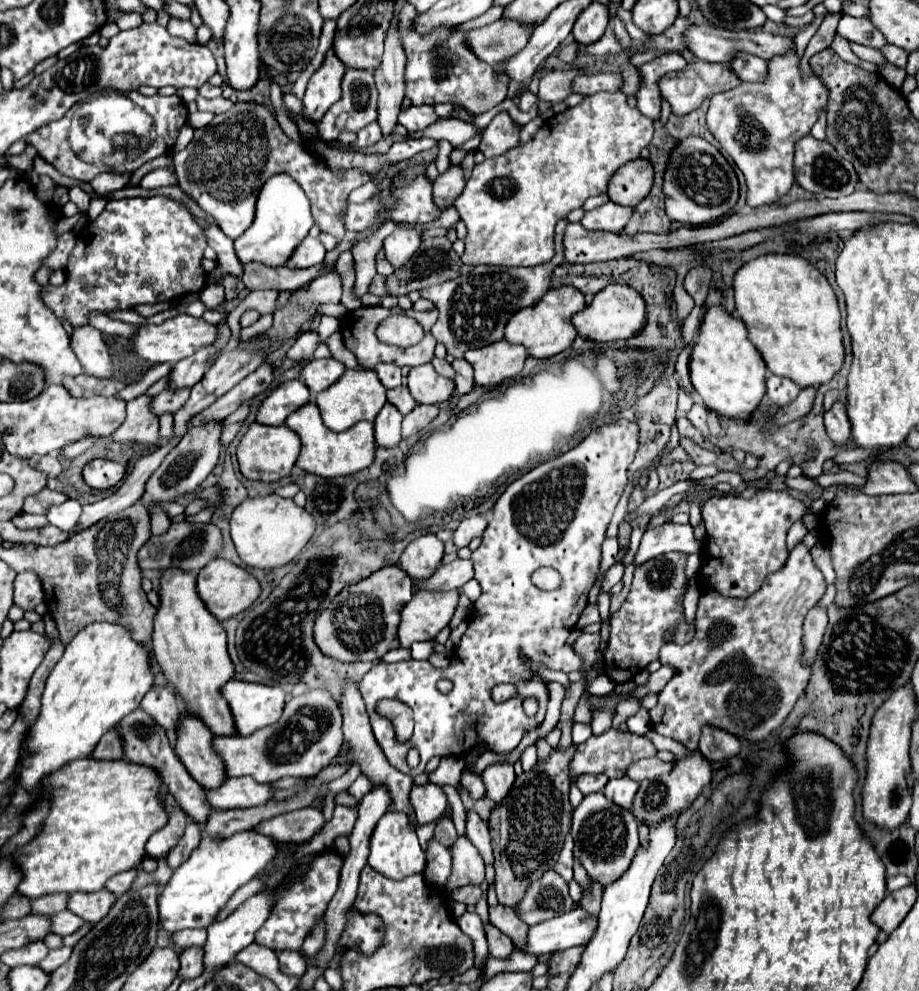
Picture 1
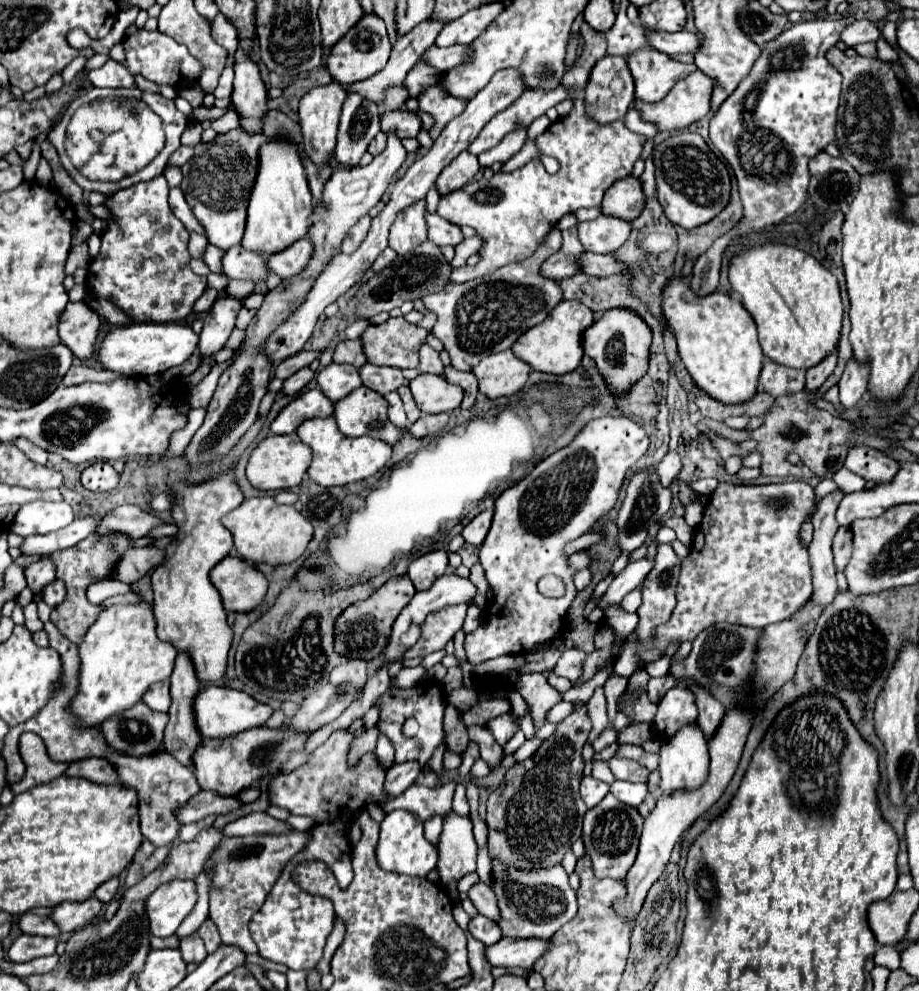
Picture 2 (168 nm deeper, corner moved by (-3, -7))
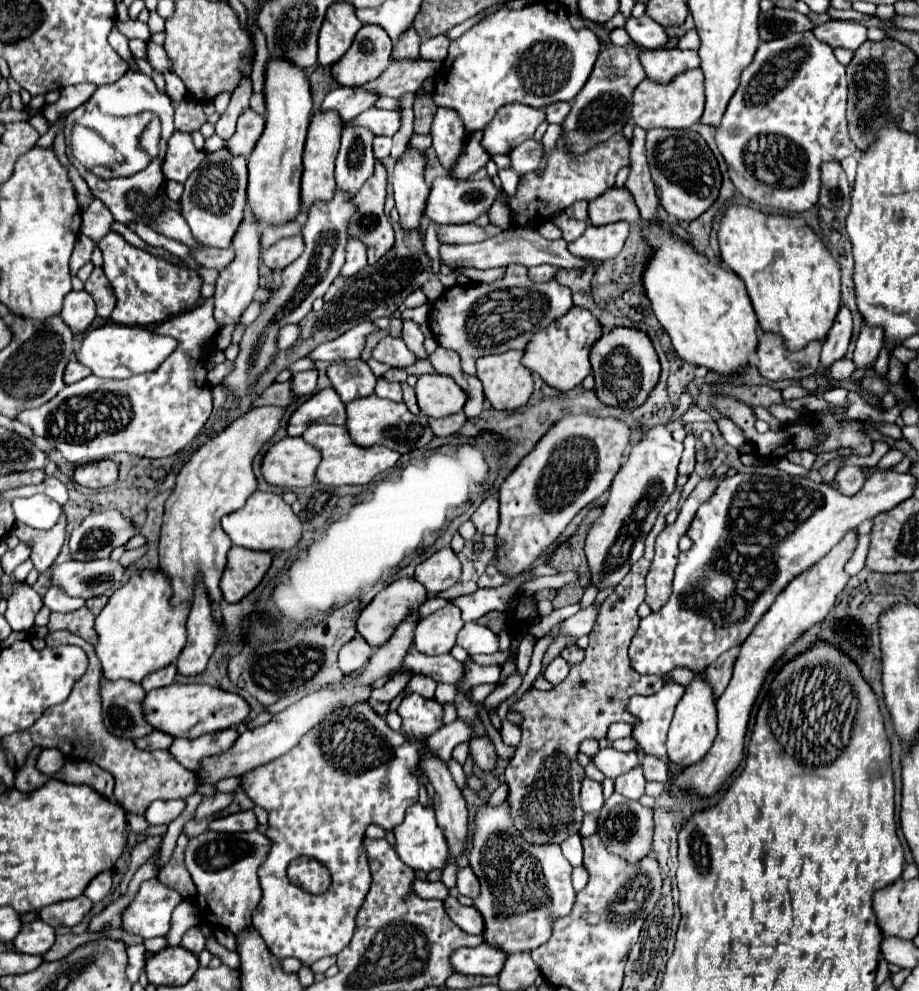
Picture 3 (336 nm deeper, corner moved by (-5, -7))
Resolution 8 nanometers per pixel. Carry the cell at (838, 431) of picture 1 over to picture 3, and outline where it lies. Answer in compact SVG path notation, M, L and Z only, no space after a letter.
M863 324L861 334L857 338L857 346L855 346L855 354L853 354L853 362L857 368L863 366L871 366L877 360L879 350L883 348L883 330L879 328L871 328L867 324Z

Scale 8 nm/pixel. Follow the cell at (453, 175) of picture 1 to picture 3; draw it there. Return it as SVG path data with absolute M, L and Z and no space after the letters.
M481 130L469 134L469 138L467 138L467 142L463 146L463 152L461 152L461 156L459 156L459 160L457 160L455 170L453 170L451 176L467 180L473 172L477 172L479 168L483 168L491 160L491 156L487 154L487 150L483 150L483 146L481 146L481 138L483 138Z

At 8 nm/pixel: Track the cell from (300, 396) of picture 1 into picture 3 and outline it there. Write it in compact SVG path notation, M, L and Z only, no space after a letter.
M325 388L313 394L307 402L303 402L291 416L287 432L289 436L301 436L311 424L339 424L343 426L347 420L345 404L335 394L333 388Z

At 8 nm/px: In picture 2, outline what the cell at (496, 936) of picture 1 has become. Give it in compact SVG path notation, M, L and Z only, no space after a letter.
M475 916L475 918L471 918L471 922L469 922L469 932L477 938L477 940L481 940L483 944L487 944L487 946L493 946L493 942L499 942L501 938L503 938L503 934L501 934L501 928L497 926L497 924L493 924L493 920L489 920L489 918L485 918L485 916Z

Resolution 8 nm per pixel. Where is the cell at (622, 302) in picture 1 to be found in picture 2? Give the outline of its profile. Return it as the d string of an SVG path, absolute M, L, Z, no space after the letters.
M625 308L605 310L583 334L585 354L589 354L595 360L599 372L617 392L627 390L647 372L649 346L651 346L651 328L639 314L633 314L633 310Z

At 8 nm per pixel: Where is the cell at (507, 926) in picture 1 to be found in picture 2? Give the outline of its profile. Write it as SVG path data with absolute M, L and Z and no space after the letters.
M479 882L477 886L473 886L469 890L469 900L475 904L479 914L491 918L493 922L497 922L497 918L501 918L501 910L497 910L497 898L487 884Z

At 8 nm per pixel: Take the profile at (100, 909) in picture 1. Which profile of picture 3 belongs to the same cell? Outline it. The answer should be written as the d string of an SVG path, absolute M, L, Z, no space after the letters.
M81 894L81 898L73 898L73 900L63 900L55 906L47 906L43 910L37 912L37 916L47 922L53 928L73 928L77 926L85 914L91 910L93 902Z

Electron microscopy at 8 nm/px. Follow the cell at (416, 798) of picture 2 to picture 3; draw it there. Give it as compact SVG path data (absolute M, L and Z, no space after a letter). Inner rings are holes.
M361 702L351 710L341 710L339 714L331 714L331 718L323 718L323 722L315 726L311 734L305 734L299 746L283 754L283 758L275 758L275 762L259 766L259 770L241 774L241 788L247 798L269 814L265 836L271 840L271 848L267 860L259 866L263 898L253 912L253 928L263 936L277 958L295 956L305 966L311 966L323 956L339 954L339 950L351 942L355 916L371 886L371 870L363 844L365 828L377 824L383 830L393 830L403 822L405 810L419 800L419 784L411 772L411 754L415 754L415 744L401 732L391 730L369 702ZM297 856L311 856L327 866L331 872L331 886L327 892L319 896L307 894L289 882L287 866Z

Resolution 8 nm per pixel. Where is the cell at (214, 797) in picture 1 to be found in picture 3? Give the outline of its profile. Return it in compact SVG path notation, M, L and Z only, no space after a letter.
M185 800L151 802L151 806L147 806L145 820L147 824L171 824L183 810L185 810Z

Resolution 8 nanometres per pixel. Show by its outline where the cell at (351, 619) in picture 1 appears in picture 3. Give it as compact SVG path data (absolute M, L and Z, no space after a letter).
M401 578L391 582L387 588L383 588L367 606L365 610L359 614L357 620L357 632L371 642L371 646L383 646L387 644L387 638L391 638L391 632L395 632L395 626L399 626L399 622L403 622L407 616L411 616L423 602L427 600L427 590L423 584L419 584L413 578Z

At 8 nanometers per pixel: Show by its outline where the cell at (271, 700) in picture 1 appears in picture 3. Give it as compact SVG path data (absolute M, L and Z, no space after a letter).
M173 682L167 688L147 692L143 698L143 718L147 718L147 722L151 722L155 730L181 738L197 738L201 734L227 730L239 722L245 722L247 714L249 714L249 706L241 696L223 692L207 684Z

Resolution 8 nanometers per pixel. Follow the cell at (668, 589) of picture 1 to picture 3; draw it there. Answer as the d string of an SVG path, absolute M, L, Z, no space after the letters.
M707 476L707 478L703 478L703 480L695 486L695 490L689 494L689 498L683 502L677 520L675 520L673 524L667 524L665 530L657 536L657 542L655 542L655 558L653 558L651 568L649 568L649 572L647 572L647 598L645 598L645 602L651 606L651 610L659 610L659 608L667 602L667 598L669 598L669 594L671 594L671 584L673 584L673 574L675 574L677 558L679 558L679 540L681 540L681 536L687 532L687 528L689 528L689 524L691 524L691 520L693 520L697 508L699 508L703 502L707 502L707 500L715 494L719 482L723 482L725 478L727 478L727 476Z

